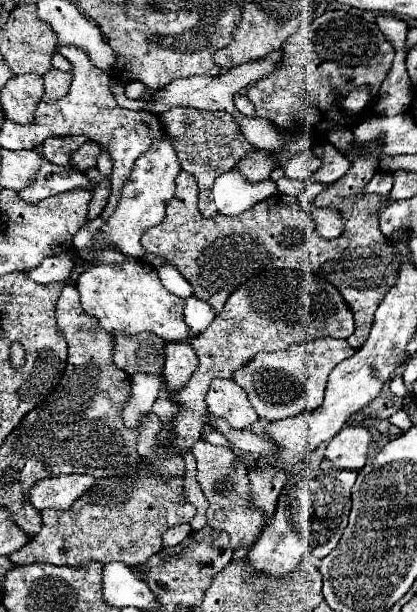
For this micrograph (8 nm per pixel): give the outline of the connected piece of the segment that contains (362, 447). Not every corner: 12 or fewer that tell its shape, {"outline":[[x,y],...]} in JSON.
{"outline":[[344,427],[326,447],[338,469],[362,469],[372,437]]}

